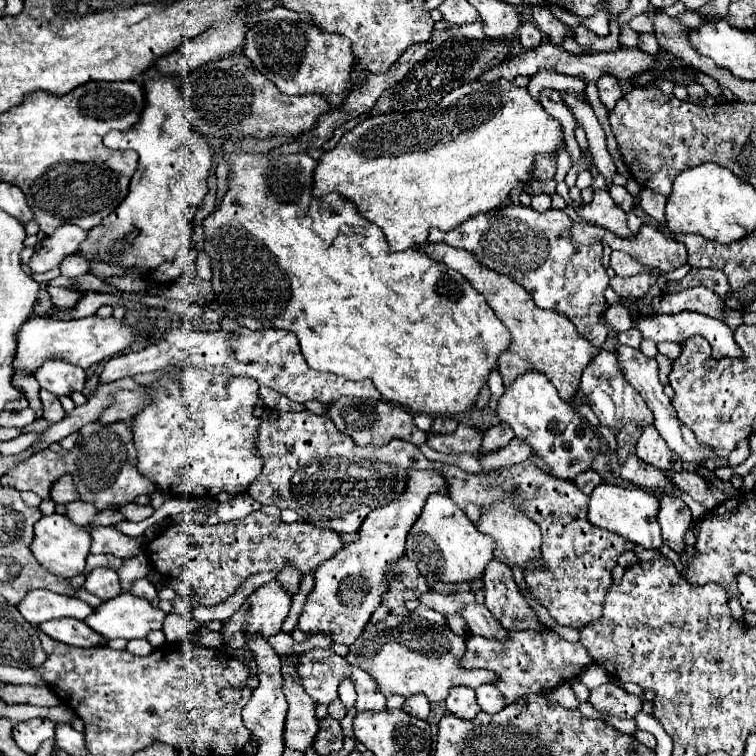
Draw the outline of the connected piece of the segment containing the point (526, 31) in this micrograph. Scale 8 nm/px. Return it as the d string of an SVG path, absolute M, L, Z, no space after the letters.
M532 21L522 23L522 27L518 29L518 37L520 37L522 47L526 47L526 49L534 49L534 47L538 47L542 43L542 33Z

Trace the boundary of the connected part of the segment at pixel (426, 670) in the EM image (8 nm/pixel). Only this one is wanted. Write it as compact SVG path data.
M388 615L384 621L376 623L376 625L368 625L364 629L364 633L356 639L356 643L350 645L350 653L346 655L348 663L364 669L378 685L378 689L388 697L388 695L402 695L404 699L416 695L416 693L424 693L428 697L430 703L440 703L448 697L448 691L452 687L458 685L466 685L466 687L480 687L484 683L496 683L496 673L492 671L470 671L464 669L460 665L460 659L466 653L466 639L458 637L456 633L452 633L452 629L448 625L438 625L438 623L430 623L420 615L412 615L412 617L396 617L396 615Z

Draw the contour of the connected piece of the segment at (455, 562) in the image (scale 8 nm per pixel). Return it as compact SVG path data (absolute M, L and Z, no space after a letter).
M440 493L428 497L422 515L412 525L406 541L408 559L416 563L418 571L426 577L428 583L472 583L476 579L482 579L486 565L494 559L494 549L494 539L482 535L466 517L466 513L456 503L452 503L452 499Z

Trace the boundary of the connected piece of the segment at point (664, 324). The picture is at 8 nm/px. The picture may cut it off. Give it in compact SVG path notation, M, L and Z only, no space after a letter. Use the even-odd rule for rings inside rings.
M684 311L684 313L676 313L676 315L654 315L654 317L640 317L636 319L636 325L642 333L644 339L652 339L654 343L662 343L662 341L672 341L672 343L682 343L690 337L704 337L710 347L712 347L712 357L714 359L724 359L724 357L734 357L734 359L744 359L742 349L738 347L738 343L734 341L734 331L718 319L712 319L708 315L702 313L692 313L692 311Z

